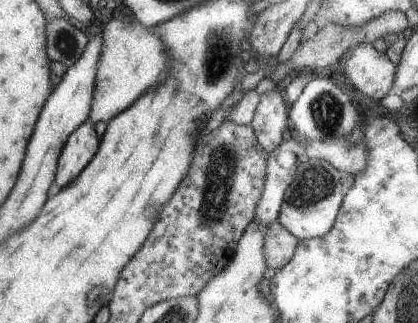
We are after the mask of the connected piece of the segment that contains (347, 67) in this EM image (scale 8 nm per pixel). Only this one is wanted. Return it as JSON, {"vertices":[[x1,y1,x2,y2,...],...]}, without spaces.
{"vertices":[[371,43,352,44,338,62,347,83,365,96,380,101,394,92,395,64]]}

